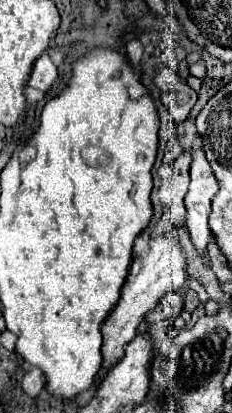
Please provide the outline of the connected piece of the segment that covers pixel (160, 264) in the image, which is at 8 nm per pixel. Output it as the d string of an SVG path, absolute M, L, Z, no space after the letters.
M172 233L166 235L158 235L152 237L148 241L148 253L136 257L132 261L130 267L130 275L122 287L122 297L118 301L118 305L114 307L114 311L110 313L110 317L106 319L106 323L102 325L102 335L104 335L104 345L102 345L102 355L104 355L104 365L98 373L98 381L106 375L106 371L118 363L124 355L124 345L132 339L132 335L136 335L136 327L138 323L144 319L146 311L154 309L156 303L162 299L162 295L166 295L168 291L180 289L180 285L186 281L188 273L186 273L186 255L178 243L178 239Z

